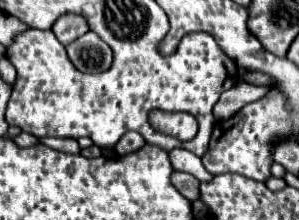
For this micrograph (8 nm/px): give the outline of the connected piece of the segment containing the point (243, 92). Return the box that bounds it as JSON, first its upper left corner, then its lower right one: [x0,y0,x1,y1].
[213,82,269,120]

